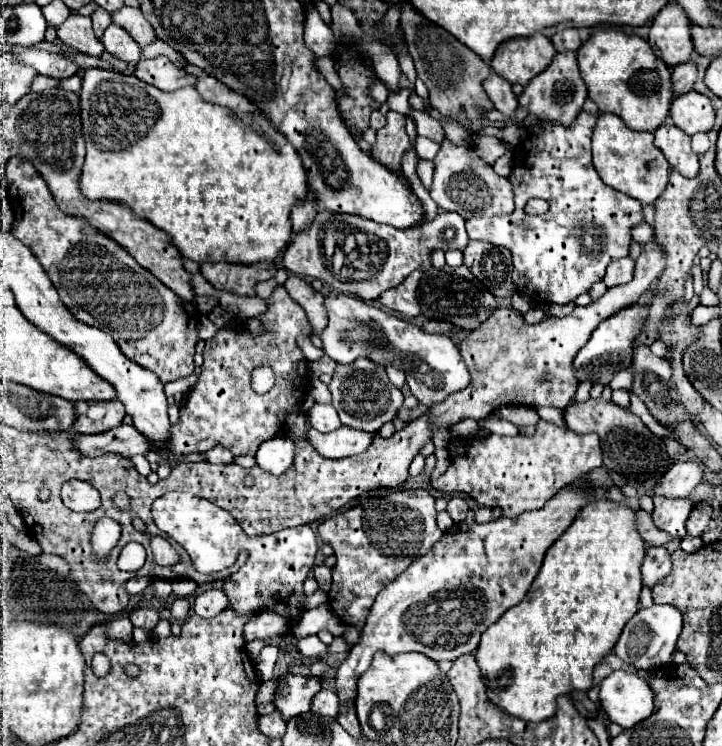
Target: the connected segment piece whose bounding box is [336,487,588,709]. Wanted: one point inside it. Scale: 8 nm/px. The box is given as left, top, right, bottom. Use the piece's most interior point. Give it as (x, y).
(440, 606)

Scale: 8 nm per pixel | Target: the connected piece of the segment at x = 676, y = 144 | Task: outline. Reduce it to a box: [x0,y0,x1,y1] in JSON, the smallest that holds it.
[654,123,700,177]

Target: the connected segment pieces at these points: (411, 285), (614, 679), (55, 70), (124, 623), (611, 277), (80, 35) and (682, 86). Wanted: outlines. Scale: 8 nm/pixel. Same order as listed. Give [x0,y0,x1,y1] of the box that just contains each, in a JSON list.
[[380,269,422,317],[600,671,652,729],[18,47,78,77],[104,616,133,641],[604,257,634,287],[56,13,104,57],[672,61,696,97]]

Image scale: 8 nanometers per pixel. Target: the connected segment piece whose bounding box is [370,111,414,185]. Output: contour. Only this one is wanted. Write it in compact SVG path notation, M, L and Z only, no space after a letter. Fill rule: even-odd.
M388 111L386 125L376 131L376 141L370 147L370 155L378 163L388 167L392 173L398 173L398 177L402 177L406 185L410 185L402 173L400 163L402 163L402 157L412 149L414 149L414 145L404 131L404 115L396 113L396 111Z

